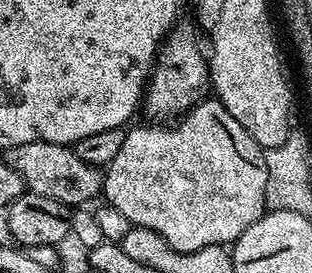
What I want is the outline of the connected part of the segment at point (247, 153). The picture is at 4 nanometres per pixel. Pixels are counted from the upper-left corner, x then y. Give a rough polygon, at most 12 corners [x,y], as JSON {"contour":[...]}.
{"contour":[[214,97],[132,126],[102,198],[178,251],[265,214],[267,156]]}

